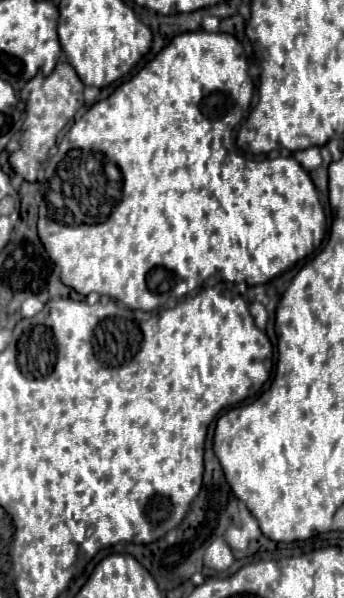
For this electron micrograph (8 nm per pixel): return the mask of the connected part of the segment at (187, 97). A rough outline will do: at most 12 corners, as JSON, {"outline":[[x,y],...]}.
{"outline":[[176,35],[58,141],[64,285],[156,311],[262,285],[326,217],[244,159],[236,37]]}

